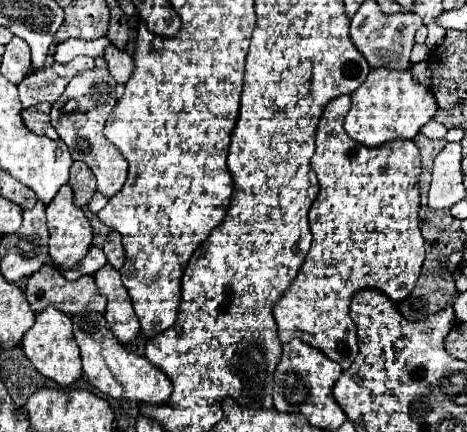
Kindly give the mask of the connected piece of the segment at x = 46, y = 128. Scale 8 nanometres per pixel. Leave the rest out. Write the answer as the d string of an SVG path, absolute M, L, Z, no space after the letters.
M37 104L33 108L25 108L21 112L27 128L35 134L43 134L43 136L49 136L51 140L57 140L57 132L53 130L51 122L49 122L49 110L51 110L51 104Z

